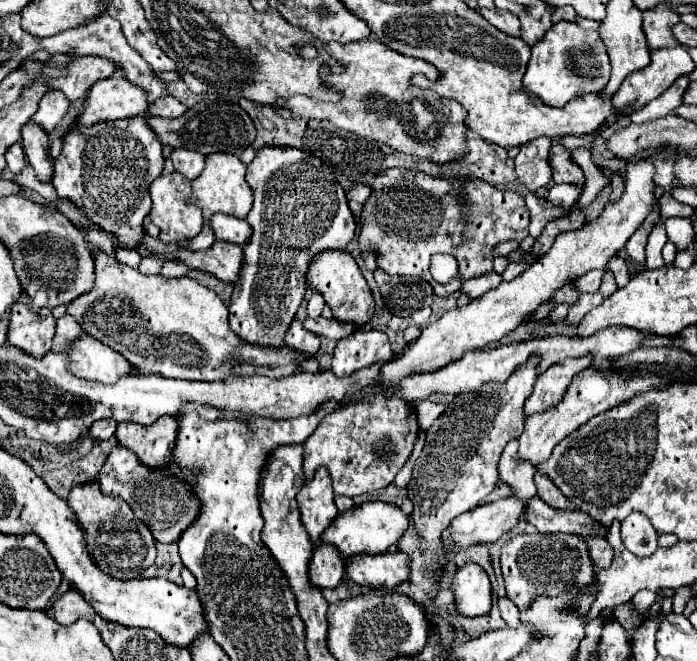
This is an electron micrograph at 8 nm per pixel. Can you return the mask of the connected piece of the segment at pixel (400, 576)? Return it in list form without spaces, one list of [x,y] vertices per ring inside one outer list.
[[[387,551],[381,555],[351,555],[345,559],[345,573],[351,583],[393,589],[409,577],[409,563],[411,559],[401,551]]]

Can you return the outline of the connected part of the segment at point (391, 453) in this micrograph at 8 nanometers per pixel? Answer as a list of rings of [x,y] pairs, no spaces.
[[[377,395],[341,407],[339,411],[325,415],[313,435],[303,443],[305,481],[313,479],[319,467],[325,467],[331,475],[335,495],[357,497],[385,489],[409,459],[417,433],[415,409],[397,397]]]

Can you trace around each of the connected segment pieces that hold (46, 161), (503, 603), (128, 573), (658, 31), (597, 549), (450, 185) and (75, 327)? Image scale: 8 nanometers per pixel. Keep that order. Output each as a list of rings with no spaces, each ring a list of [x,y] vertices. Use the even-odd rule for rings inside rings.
[[[27,123],[23,129],[23,149],[29,165],[35,169],[35,175],[43,183],[51,183],[53,179],[53,161],[49,157],[49,141],[47,133],[37,123]]]
[[[507,597],[499,599],[499,609],[501,609],[501,617],[505,619],[505,623],[509,627],[519,627],[521,625],[521,611],[517,609],[517,605],[513,601],[509,601]]]
[[[91,481],[91,483],[75,485],[71,489],[69,497],[67,497],[67,503],[75,511],[79,523],[85,527],[85,531],[87,531],[87,549],[89,549],[95,565],[103,573],[109,573],[109,575],[113,575],[117,579],[133,579],[133,577],[139,577],[145,567],[153,565],[153,561],[155,561],[155,539],[153,539],[151,531],[147,529],[147,525],[141,523],[133,515],[133,509],[129,507],[129,503],[125,503],[125,499],[117,499],[115,495],[101,493],[99,483],[97,481]]]
[[[667,3],[657,5],[649,11],[643,11],[643,33],[647,37],[651,51],[679,45],[677,39],[673,39],[673,29],[671,29],[677,21],[679,21],[679,15]]]
[[[591,537],[591,539],[585,539],[585,541],[589,545],[589,553],[591,553],[595,569],[609,567],[611,561],[613,561],[613,547],[601,537]]]
[[[393,167],[389,171],[383,171],[381,173],[381,185],[371,185],[371,197],[363,203],[363,211],[361,211],[361,231],[359,231],[359,247],[361,249],[373,249],[377,253],[377,265],[389,273],[389,275],[413,275],[413,277],[421,277],[425,279],[427,283],[433,283],[433,291],[435,295],[439,297],[447,297],[451,295],[453,291],[457,291],[461,287],[461,279],[471,279],[471,277],[479,277],[479,275],[485,275],[489,271],[493,271],[493,247],[501,241],[507,241],[507,239],[517,239],[517,241],[523,241],[529,231],[527,231],[527,225],[529,225],[529,211],[527,211],[527,205],[525,205],[525,199],[521,195],[517,195],[515,191],[511,189],[497,189],[481,179],[465,179],[465,177],[453,177],[453,179],[445,179],[445,177],[433,177],[433,175],[427,175],[427,173],[421,173],[421,171],[409,171],[409,169],[403,169],[403,167]],[[461,193],[467,195],[467,215],[461,211],[461,203],[459,203],[459,197]],[[433,253],[451,253],[457,263],[459,263],[459,275],[455,279],[451,279],[449,283],[441,285],[437,281],[433,281],[431,273],[429,273],[429,259]]]
[[[63,315],[61,319],[57,319],[57,329],[55,329],[55,337],[53,337],[53,347],[51,351],[55,353],[65,353],[69,349],[69,345],[79,339],[83,335],[79,323],[71,317],[71,315]]]

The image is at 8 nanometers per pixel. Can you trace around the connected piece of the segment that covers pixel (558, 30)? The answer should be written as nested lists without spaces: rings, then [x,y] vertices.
[[[559,21],[545,33],[541,43],[531,47],[531,59],[523,77],[523,91],[539,97],[545,105],[563,107],[575,97],[601,93],[609,81],[609,75],[611,63],[599,33],[585,31],[569,21]]]

